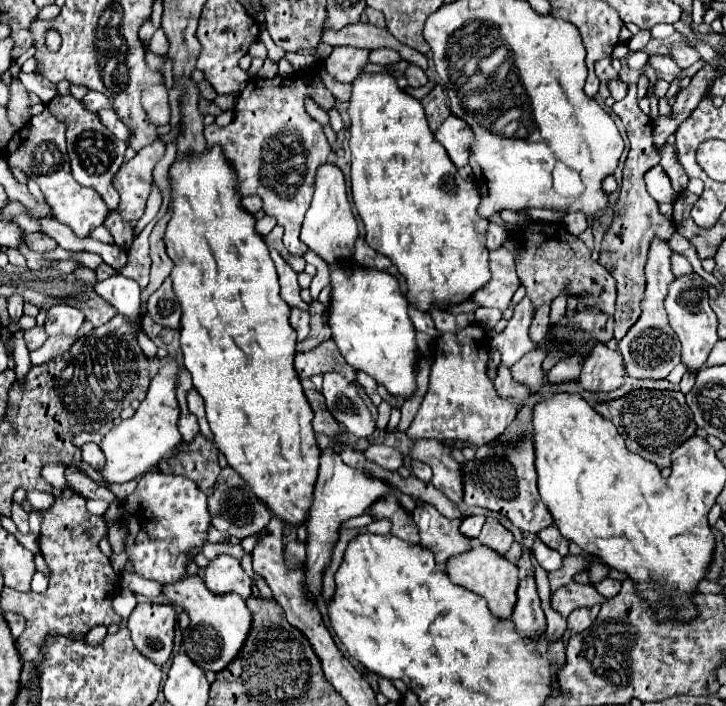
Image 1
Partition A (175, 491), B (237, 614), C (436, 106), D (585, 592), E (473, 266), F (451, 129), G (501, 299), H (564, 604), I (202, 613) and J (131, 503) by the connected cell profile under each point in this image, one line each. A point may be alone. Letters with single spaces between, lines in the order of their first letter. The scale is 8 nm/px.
A J
B I
C
D H
E
F
G

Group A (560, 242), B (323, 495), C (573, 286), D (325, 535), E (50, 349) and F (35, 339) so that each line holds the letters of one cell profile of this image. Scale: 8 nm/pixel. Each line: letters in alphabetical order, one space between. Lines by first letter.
A C
B D
E
F

